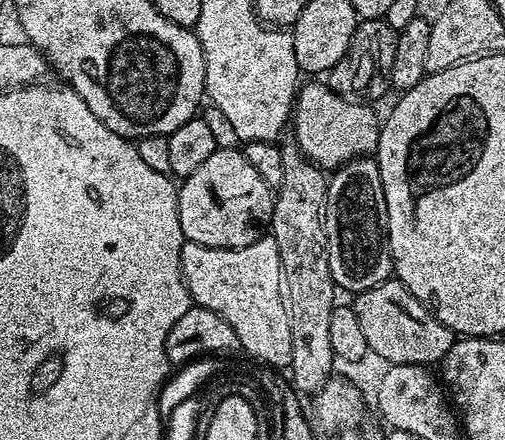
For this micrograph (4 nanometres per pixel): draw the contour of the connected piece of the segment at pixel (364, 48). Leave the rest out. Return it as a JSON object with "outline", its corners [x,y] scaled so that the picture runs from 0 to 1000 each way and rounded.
{"outline":[[[758,43],[709,45],[703,80],[695,80],[695,98],[687,116],[679,116],[679,134],[663,143],[648,168],[648,191],[663,216],[683,227],[717,234],[745,234],[762,209],[772,209],[774,143],[782,143],[782,98],[786,68],[776,66]]]}

